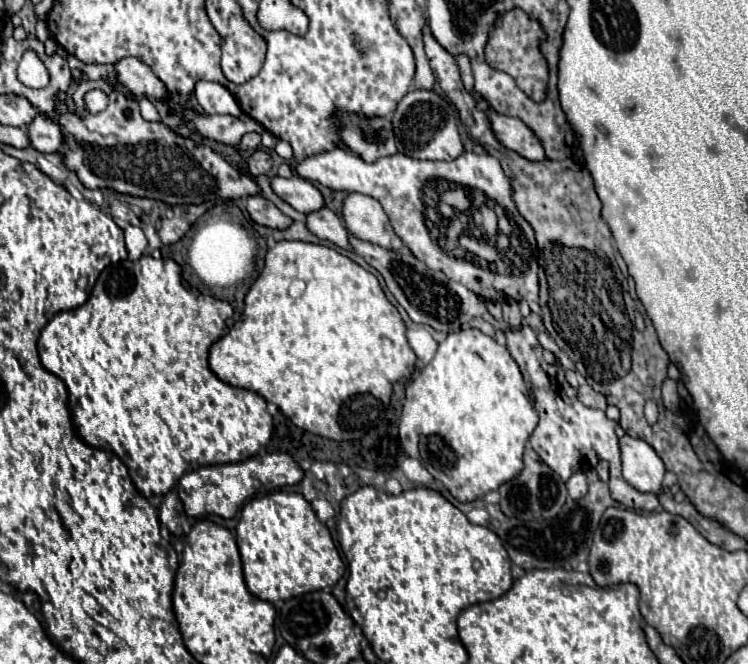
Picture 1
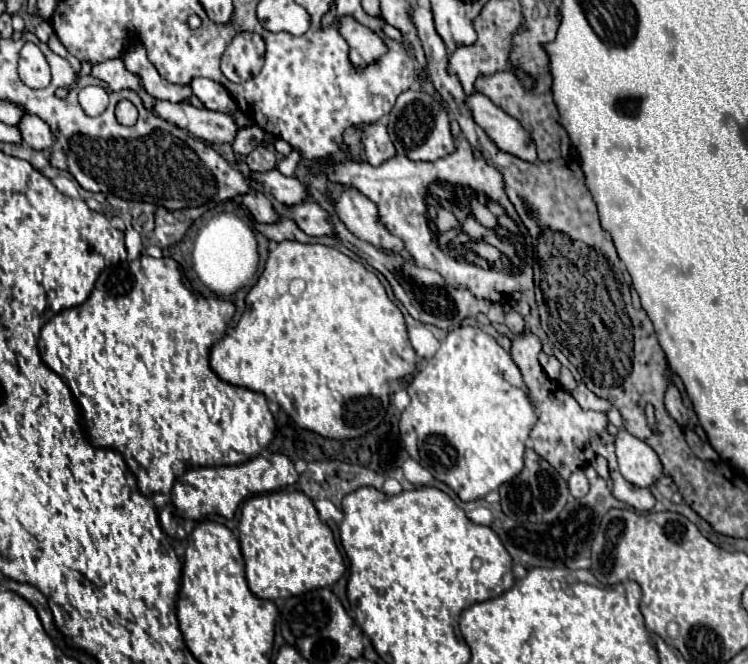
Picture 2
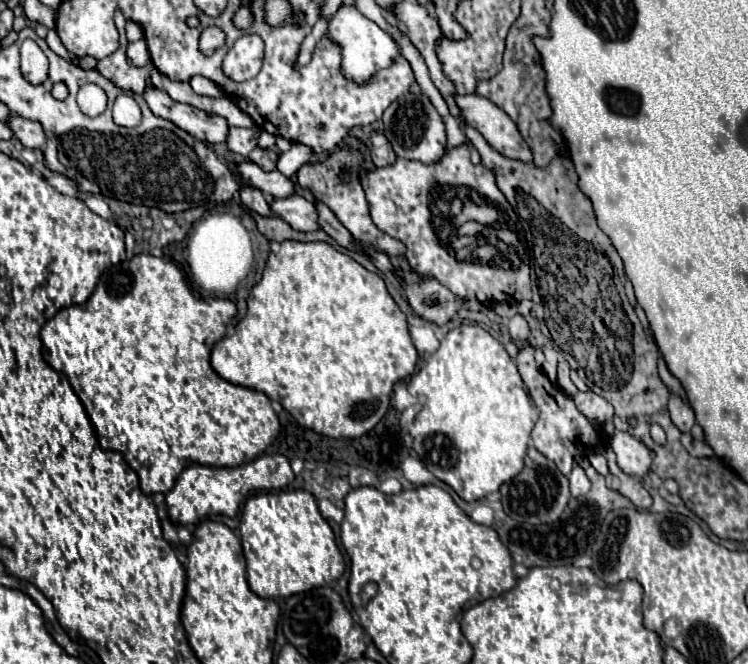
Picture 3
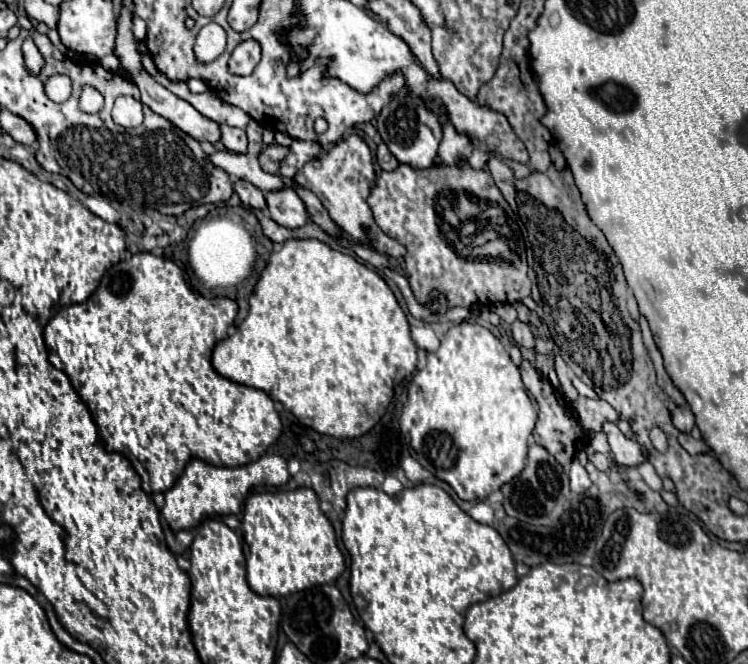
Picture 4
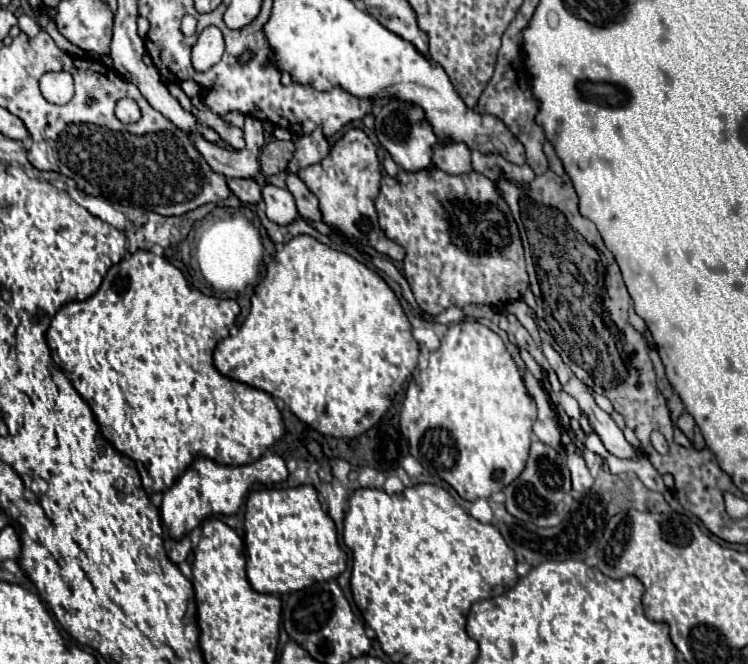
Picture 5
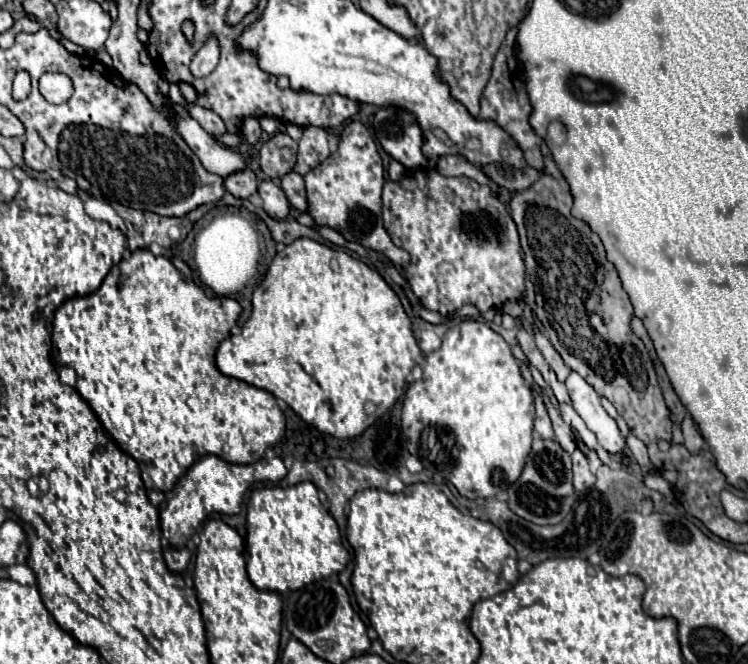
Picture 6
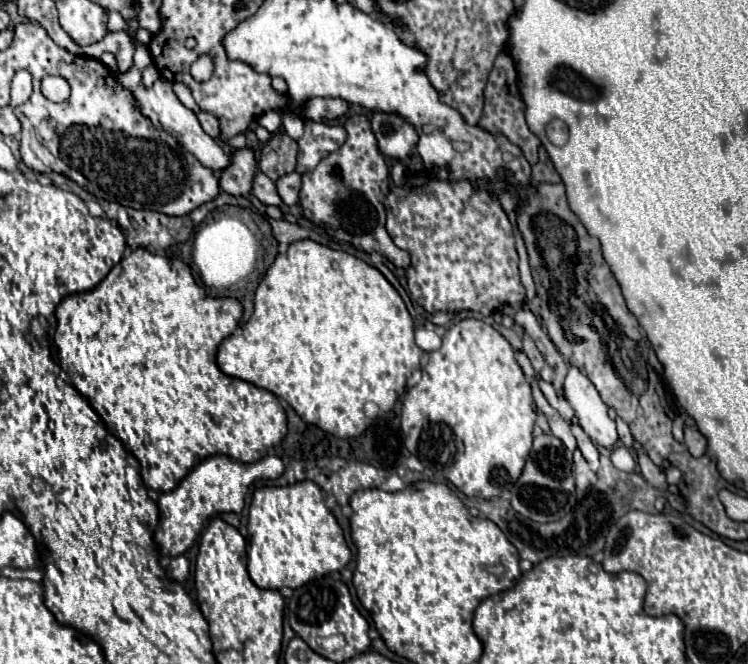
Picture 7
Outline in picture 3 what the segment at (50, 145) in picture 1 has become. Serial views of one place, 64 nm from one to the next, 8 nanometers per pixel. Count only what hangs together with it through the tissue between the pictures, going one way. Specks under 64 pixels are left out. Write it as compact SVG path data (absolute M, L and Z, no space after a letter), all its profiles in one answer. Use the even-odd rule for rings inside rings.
M10 114L6 124L26 148L42 148L44 146L44 130L40 130L38 122L32 122L32 120L20 118L16 114Z

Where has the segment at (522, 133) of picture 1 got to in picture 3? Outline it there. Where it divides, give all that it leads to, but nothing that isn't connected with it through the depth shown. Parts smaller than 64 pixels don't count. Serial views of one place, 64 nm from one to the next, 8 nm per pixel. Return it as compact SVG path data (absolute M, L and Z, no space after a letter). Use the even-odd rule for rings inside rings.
M454 94L456 106L460 108L460 116L464 122L472 128L476 128L484 140L492 146L520 146L520 160L530 162L530 150L524 138L520 138L520 132L516 130L516 124L492 102L478 94L460 96Z

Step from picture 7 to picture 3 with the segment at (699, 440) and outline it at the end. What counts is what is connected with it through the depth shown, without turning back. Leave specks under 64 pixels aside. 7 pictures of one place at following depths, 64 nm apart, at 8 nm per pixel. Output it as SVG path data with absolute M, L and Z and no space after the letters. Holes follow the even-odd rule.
M670 394L668 410L674 426L682 428L682 432L690 432L690 428L694 426L694 410L688 404L684 404L676 394Z

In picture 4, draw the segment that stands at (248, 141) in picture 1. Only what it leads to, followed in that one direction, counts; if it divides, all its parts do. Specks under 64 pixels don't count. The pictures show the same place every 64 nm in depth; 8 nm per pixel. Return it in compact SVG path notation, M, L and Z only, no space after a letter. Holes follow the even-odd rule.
M222 124L220 130L222 130L222 142L230 152L238 152L238 154L246 152L248 140L246 140L246 132L244 130L232 128L232 126L226 126L226 124Z

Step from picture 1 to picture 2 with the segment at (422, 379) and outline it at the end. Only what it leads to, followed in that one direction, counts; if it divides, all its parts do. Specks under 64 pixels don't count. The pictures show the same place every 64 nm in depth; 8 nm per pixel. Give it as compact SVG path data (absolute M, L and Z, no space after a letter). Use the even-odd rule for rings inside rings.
M460 326L448 332L438 352L408 384L408 394L412 402L399 421L404 449L415 460L420 458L420 464L430 470L436 480L448 484L460 500L480 500L524 468L524 440L530 436L538 414L528 398L528 388L524 386L518 366L490 334L476 326Z

